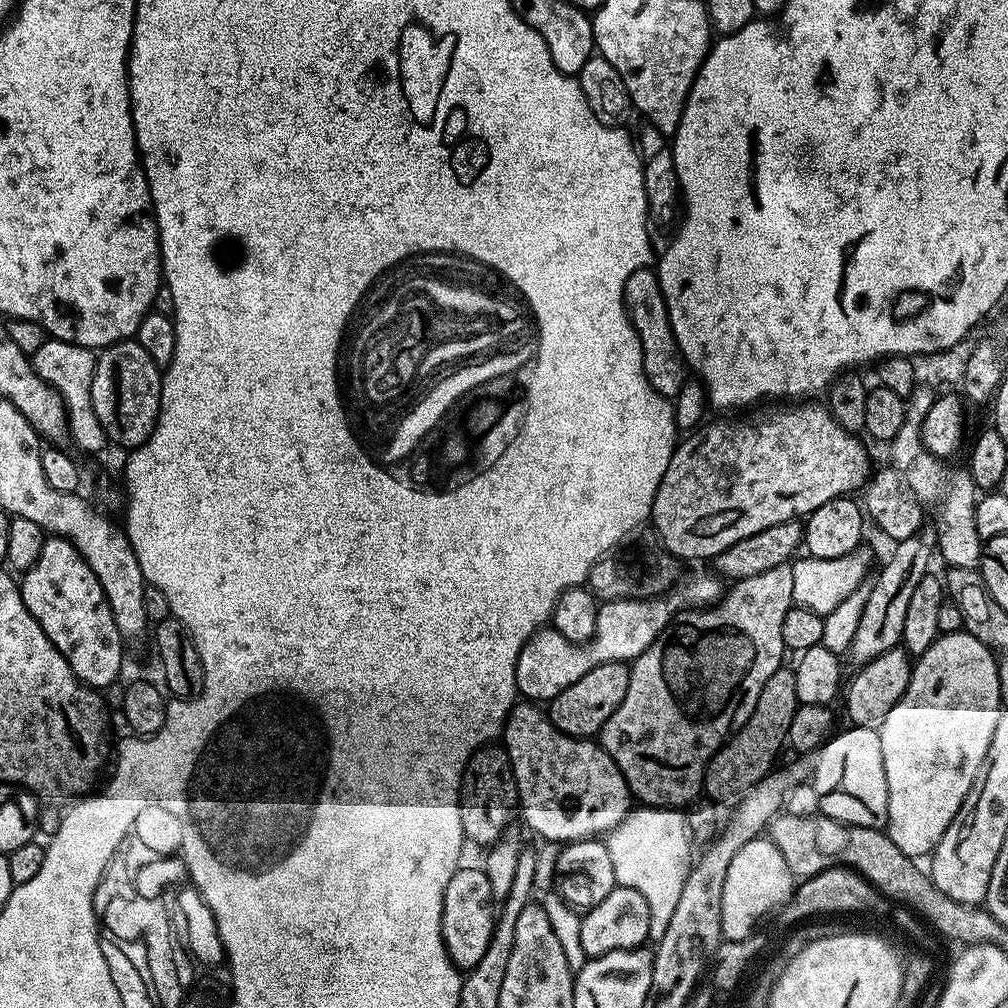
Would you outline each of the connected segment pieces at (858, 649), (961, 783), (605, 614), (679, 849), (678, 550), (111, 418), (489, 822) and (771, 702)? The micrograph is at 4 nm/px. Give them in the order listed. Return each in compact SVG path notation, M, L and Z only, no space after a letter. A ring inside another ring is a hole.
M924 530L905 540L895 541L893 548L896 549L889 554L888 561L881 566L876 581L871 581L870 598L866 598L866 610L862 610L862 622L858 622L854 642L847 650L847 659L852 659L853 665L868 664L903 641L906 609L910 606L910 598L918 582L922 582L922 578L929 575L928 563L932 560L932 552L934 556L937 544L938 537L932 530L928 532Z
M963 630L941 634L921 656L915 657L910 682L906 686L902 698L898 698L898 702L892 707L890 714L886 714L884 721L878 725L882 742L882 766L886 770L886 790L888 791L886 831L890 842L894 842L894 846L898 846L898 850L902 850L902 854L913 858L921 858L920 856L928 858L935 852L938 842L942 842L942 834L946 834L946 830L958 814L966 794L972 789L978 770L986 758L986 750L990 750L990 738L994 738L994 726L998 726L1000 715L1002 715L1002 709L1000 707L1000 687L998 686L998 656L991 648L978 642L978 638L974 638L974 634Z
M696 572L684 581L681 579L667 594L650 596L647 600L603 601L598 607L594 634L584 644L575 644L562 638L562 634L558 634L551 626L541 628L529 638L526 646L522 646L522 654L518 654L517 693L528 702L550 702L555 696L562 694L566 686L574 686L574 682L578 682L582 674L594 670L594 666L606 662L637 660L660 637L662 630L677 612L706 608L720 599L721 577L709 572Z
M635 807L623 822L605 835L604 841L613 863L617 885L637 890L645 898L650 908L648 937L653 943L659 943L670 924L668 912L673 912L678 906L679 895L694 862L685 813L677 808Z
M820 402L768 406L748 414L753 416L745 420L716 420L685 435L688 437L677 443L670 466L662 474L650 517L651 527L664 549L680 562L711 561L722 550L734 546L734 542L750 538L750 534L762 534L770 526L807 518L818 506L837 496L859 493L874 468L868 461L868 448L857 433L842 427L823 403L816 403Z
M135 338L120 340L97 355L92 379L94 414L98 414L98 422L102 422L102 430L113 445L121 444L127 450L135 450L147 442L156 429L160 413L161 383L161 368Z
M485 746L478 749L468 764L464 767L464 779L460 785L460 817L462 818L462 830L469 841L483 846L491 846L509 831L508 823L518 812L518 793L514 770L507 752L500 746Z
M782 666L777 672L770 674L766 686L762 686L762 694L758 694L754 714L750 714L744 725L728 737L726 743L716 751L715 756L708 763L702 788L706 796L708 792L709 801L739 801L744 793L749 792L759 780L773 771L775 764L772 763L775 762L780 747L785 747L790 722L794 719L799 704L795 671L791 667Z

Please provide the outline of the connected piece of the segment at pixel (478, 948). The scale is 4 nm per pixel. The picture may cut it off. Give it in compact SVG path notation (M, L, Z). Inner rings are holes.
M483 867L457 868L454 878L450 878L446 885L442 902L442 938L448 957L456 963L457 968L467 970L478 966L482 954L486 954L490 946L497 915L498 908L492 898L490 878L486 878Z

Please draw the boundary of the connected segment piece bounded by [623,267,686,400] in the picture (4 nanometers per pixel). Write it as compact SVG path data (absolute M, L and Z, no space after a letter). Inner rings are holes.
M649 267L639 268L630 274L623 288L623 304L628 321L635 328L642 343L643 373L656 393L674 400L686 383L686 365L670 326L669 311L661 292L659 275Z

